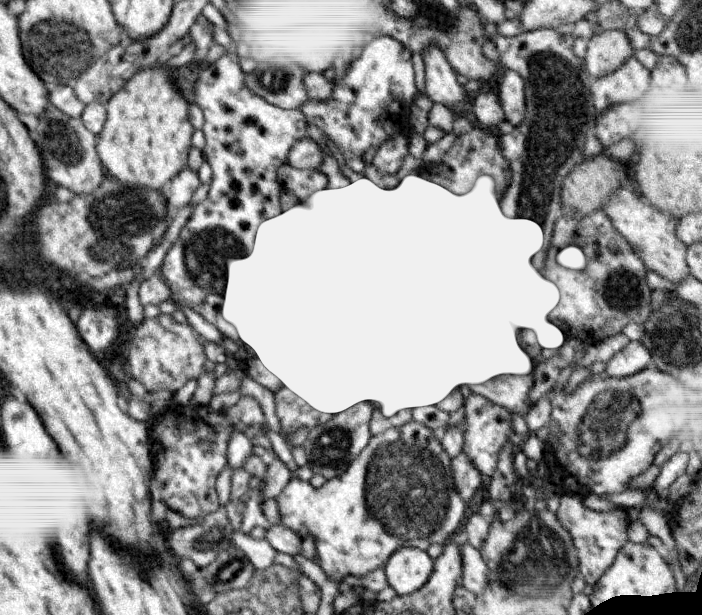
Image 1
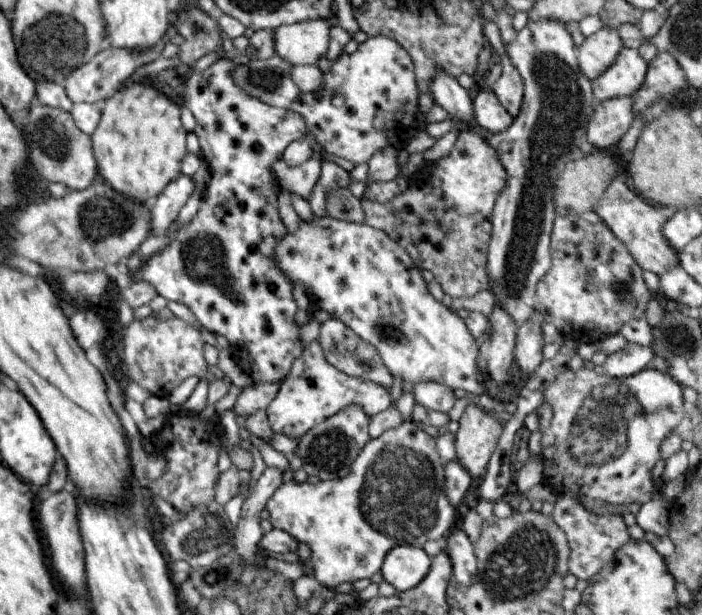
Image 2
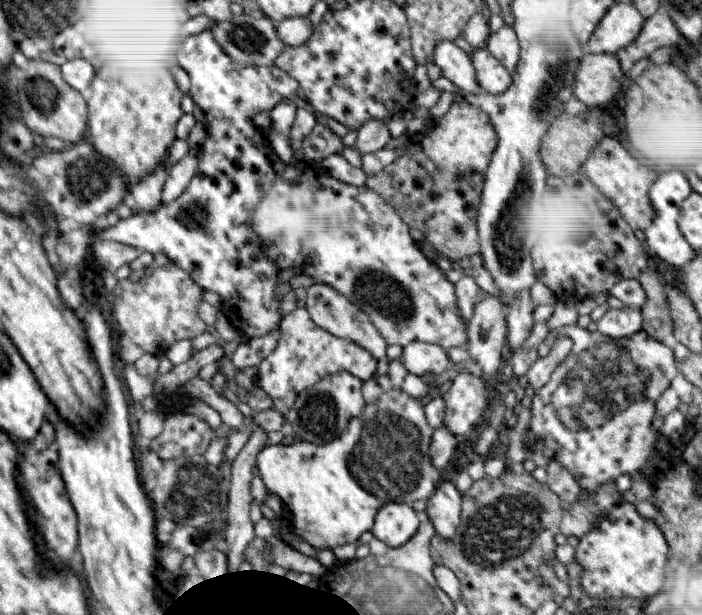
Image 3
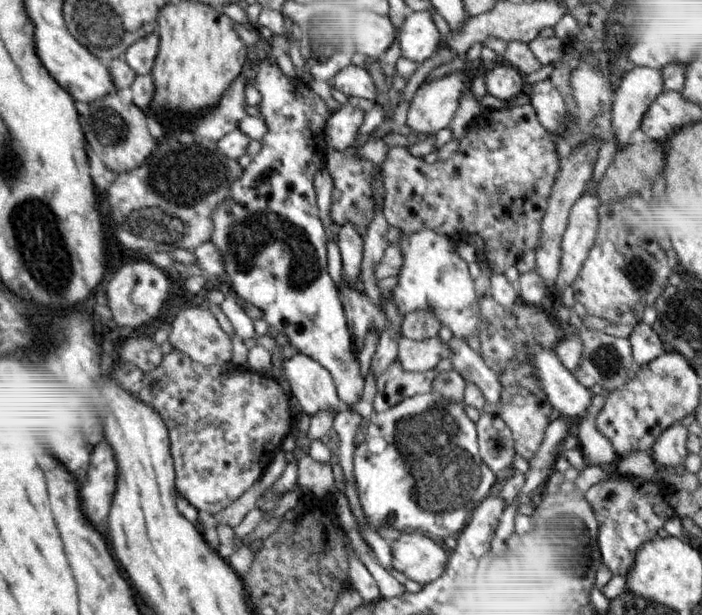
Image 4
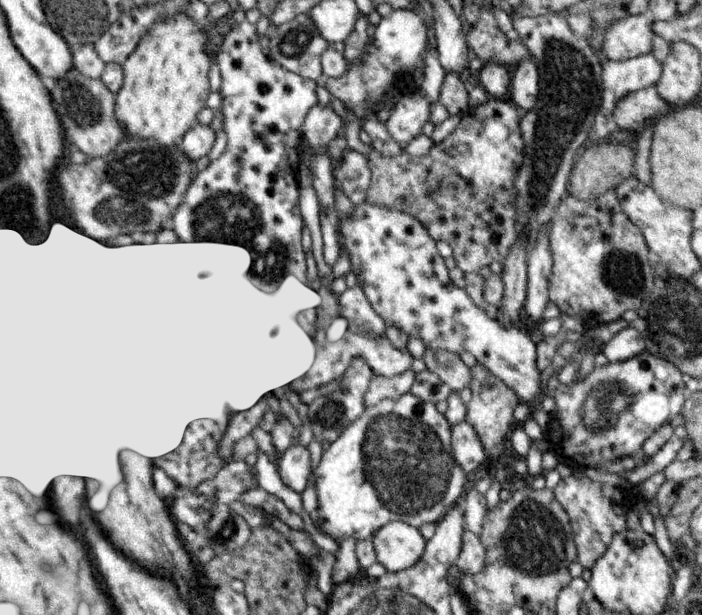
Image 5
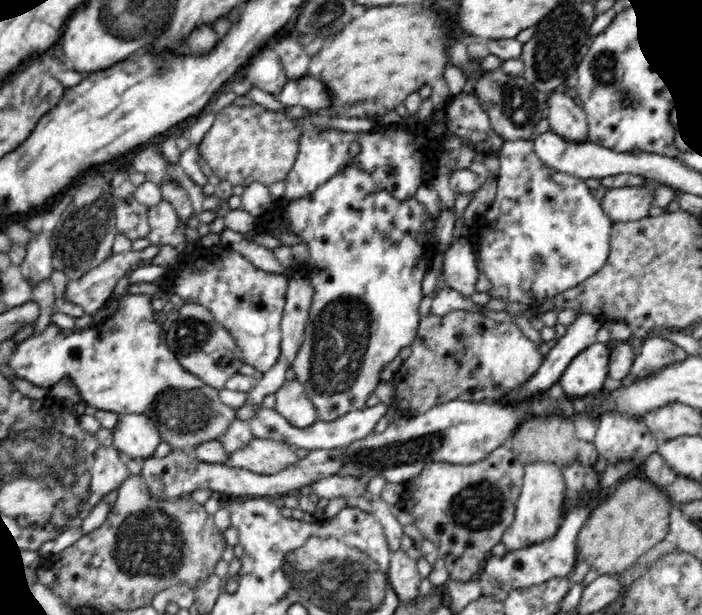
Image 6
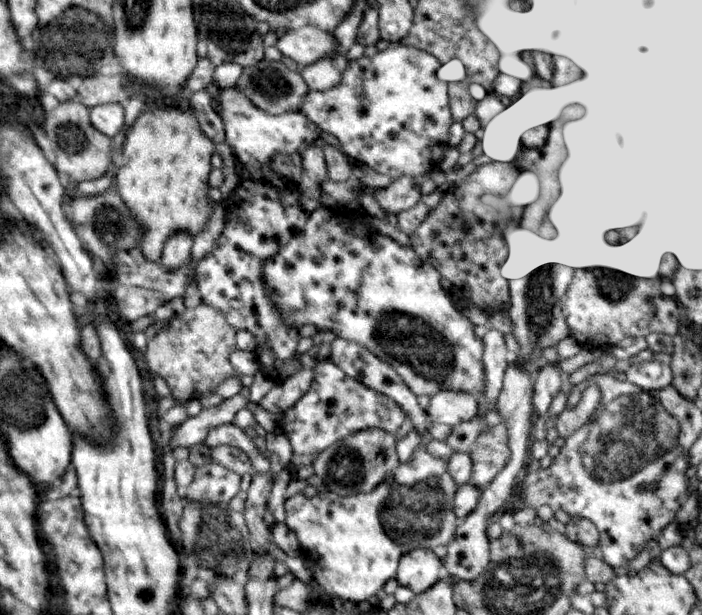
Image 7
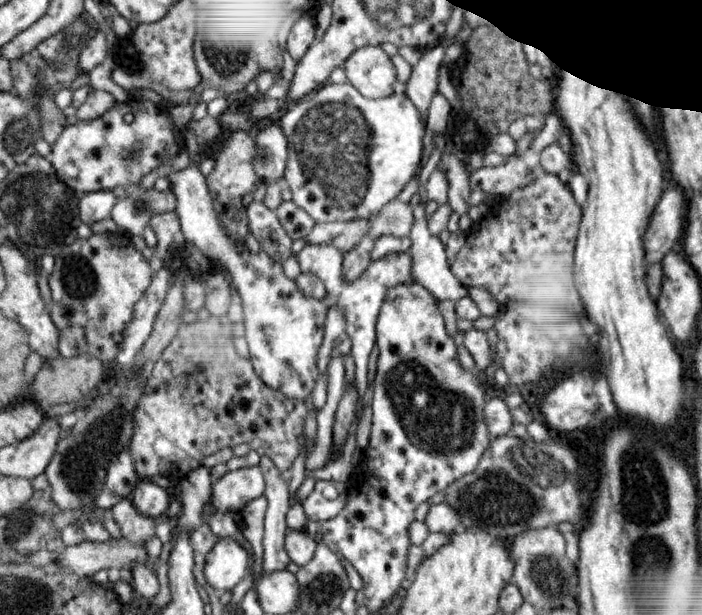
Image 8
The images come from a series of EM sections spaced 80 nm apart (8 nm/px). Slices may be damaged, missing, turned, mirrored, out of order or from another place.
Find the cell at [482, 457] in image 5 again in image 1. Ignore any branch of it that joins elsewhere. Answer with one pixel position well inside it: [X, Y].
[468, 479]

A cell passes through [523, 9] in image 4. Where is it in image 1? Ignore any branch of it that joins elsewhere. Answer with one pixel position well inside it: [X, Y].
[553, 8]

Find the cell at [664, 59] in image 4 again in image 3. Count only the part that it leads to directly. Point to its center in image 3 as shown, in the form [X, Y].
[586, 10]

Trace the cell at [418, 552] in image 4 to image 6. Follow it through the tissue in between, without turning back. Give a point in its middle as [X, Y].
[136, 437]

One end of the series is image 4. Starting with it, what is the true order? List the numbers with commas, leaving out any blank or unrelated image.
4, 8, 5, 1, 2, 3, 7, 6

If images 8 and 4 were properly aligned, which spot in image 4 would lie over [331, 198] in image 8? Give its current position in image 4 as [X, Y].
[418, 421]

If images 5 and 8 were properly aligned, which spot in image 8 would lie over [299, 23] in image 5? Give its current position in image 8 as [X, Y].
[323, 604]

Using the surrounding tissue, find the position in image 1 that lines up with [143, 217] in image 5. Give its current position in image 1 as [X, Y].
[140, 256]

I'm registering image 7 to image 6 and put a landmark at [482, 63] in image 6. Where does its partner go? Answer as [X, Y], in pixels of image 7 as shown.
[207, 99]

